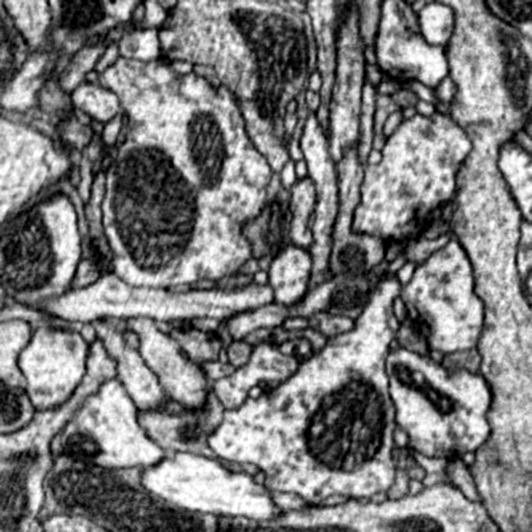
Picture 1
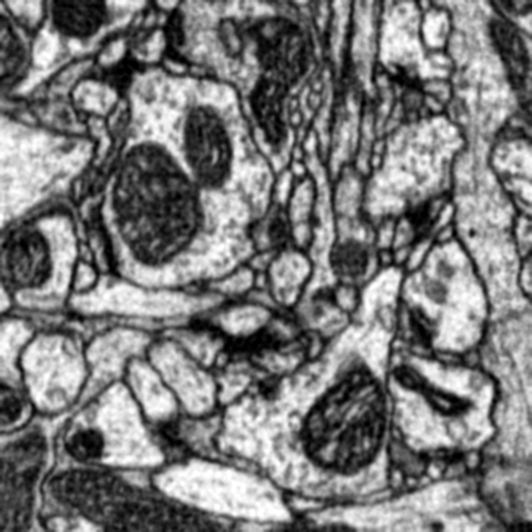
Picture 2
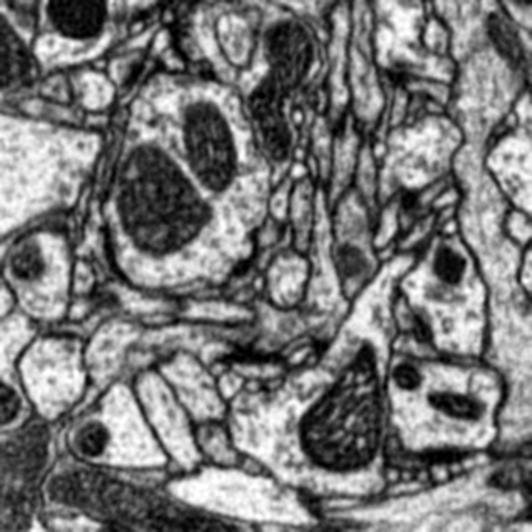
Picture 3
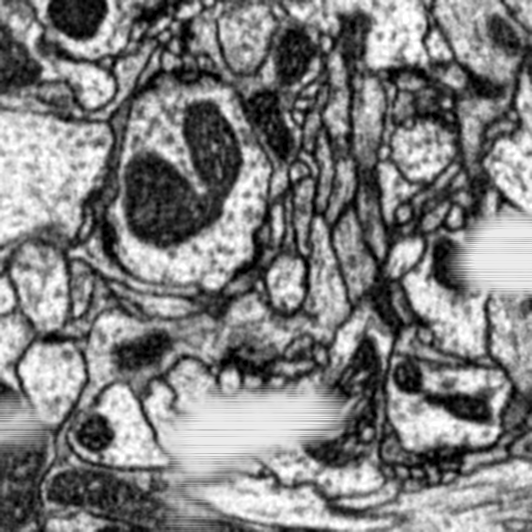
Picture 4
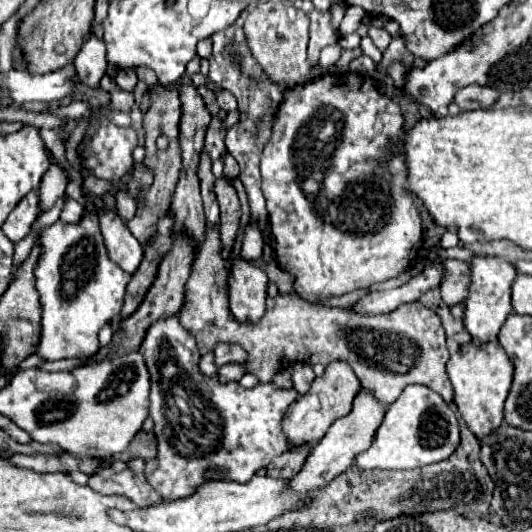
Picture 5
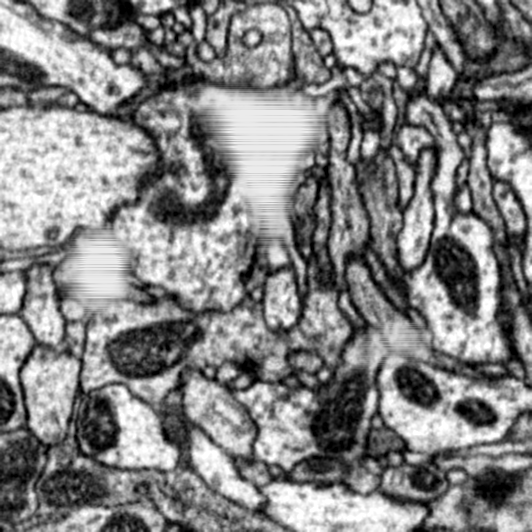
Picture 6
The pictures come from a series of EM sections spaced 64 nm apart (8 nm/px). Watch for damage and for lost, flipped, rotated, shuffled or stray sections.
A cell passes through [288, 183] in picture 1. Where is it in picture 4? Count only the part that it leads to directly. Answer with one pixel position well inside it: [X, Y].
[276, 215]

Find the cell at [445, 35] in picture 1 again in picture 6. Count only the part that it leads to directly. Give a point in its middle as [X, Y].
[442, 78]

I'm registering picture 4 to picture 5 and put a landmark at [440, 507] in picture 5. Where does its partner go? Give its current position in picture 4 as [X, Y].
[91, 507]

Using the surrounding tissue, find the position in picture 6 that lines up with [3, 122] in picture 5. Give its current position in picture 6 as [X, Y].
[528, 122]

